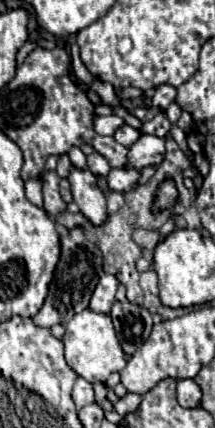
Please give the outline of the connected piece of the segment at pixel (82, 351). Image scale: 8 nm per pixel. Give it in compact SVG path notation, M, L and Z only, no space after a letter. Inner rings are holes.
M82 310L80 314L76 314L68 324L66 324L66 334L64 334L64 346L66 346L66 362L70 364L70 368L94 382L106 382L106 378L112 372L120 372L126 366L126 356L124 350L116 338L112 320L108 314L98 314L92 310Z

